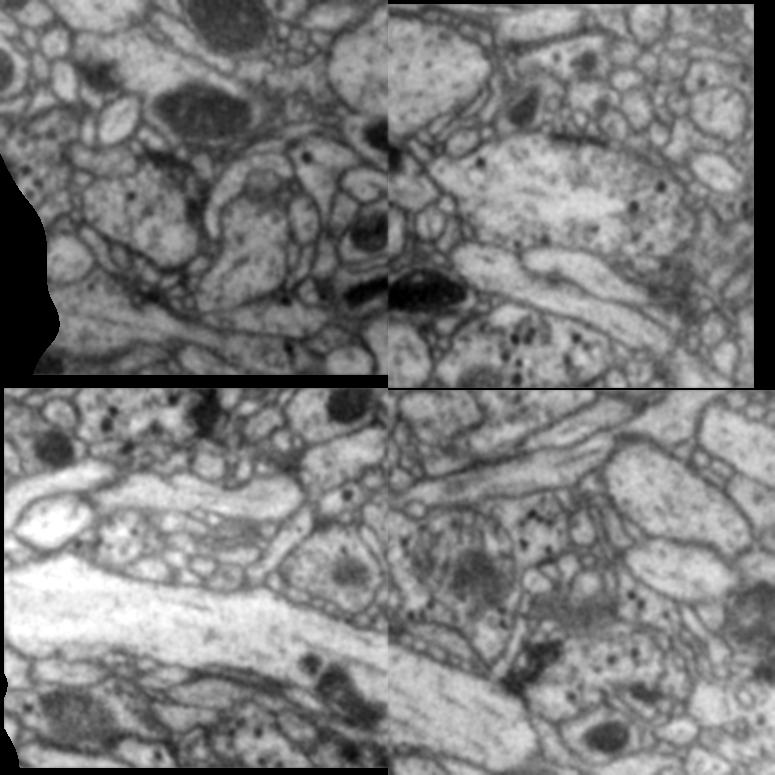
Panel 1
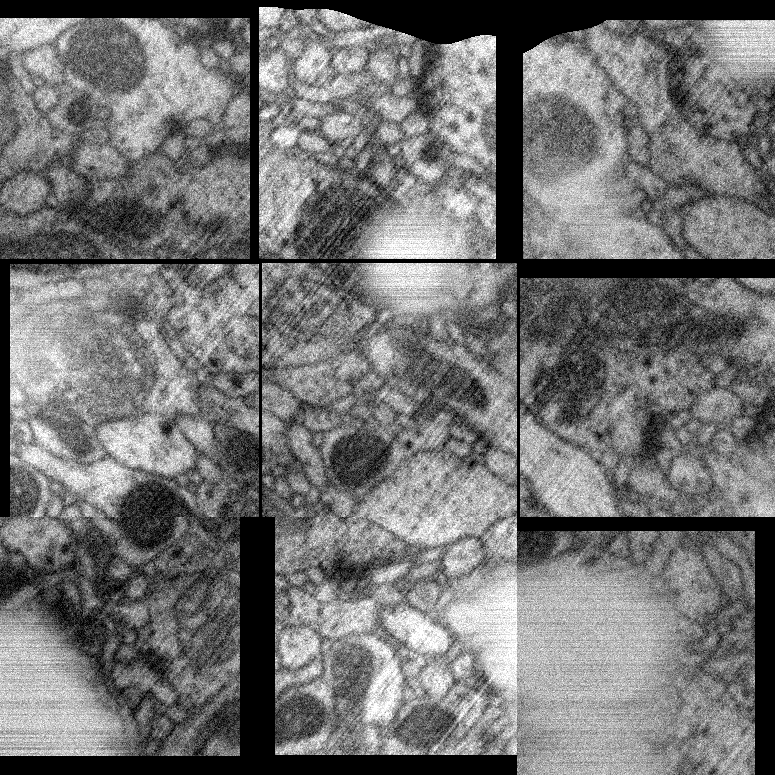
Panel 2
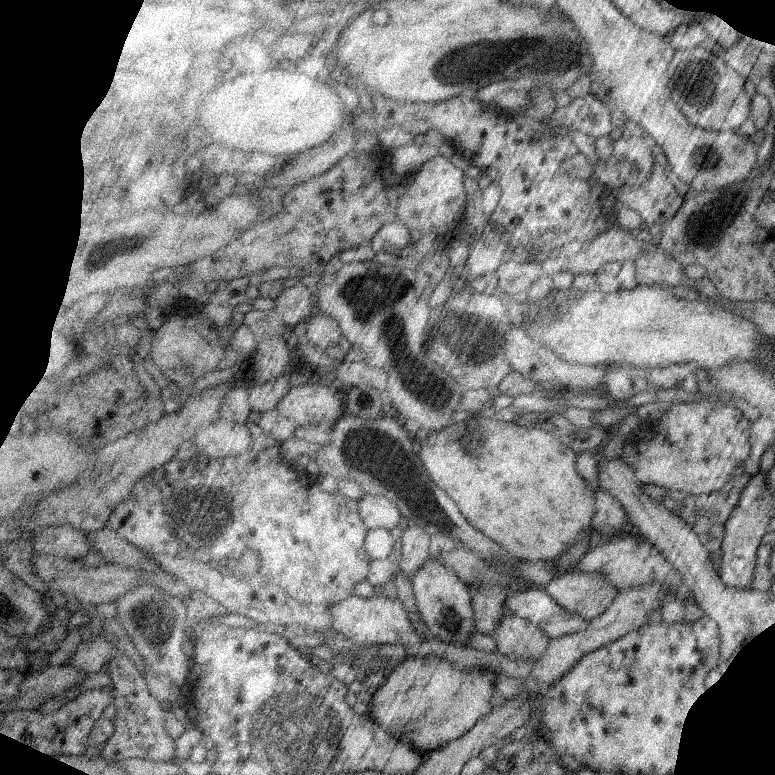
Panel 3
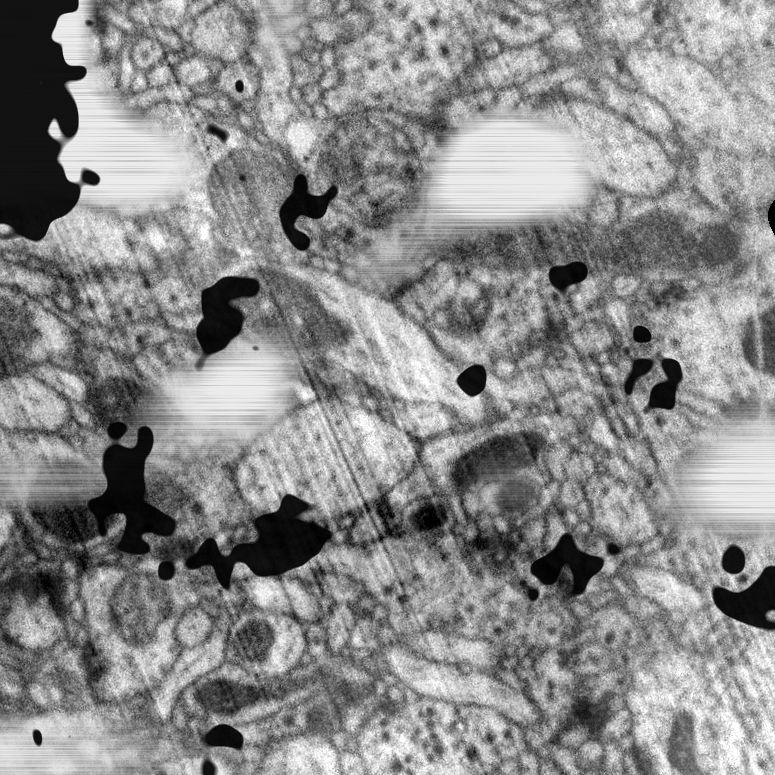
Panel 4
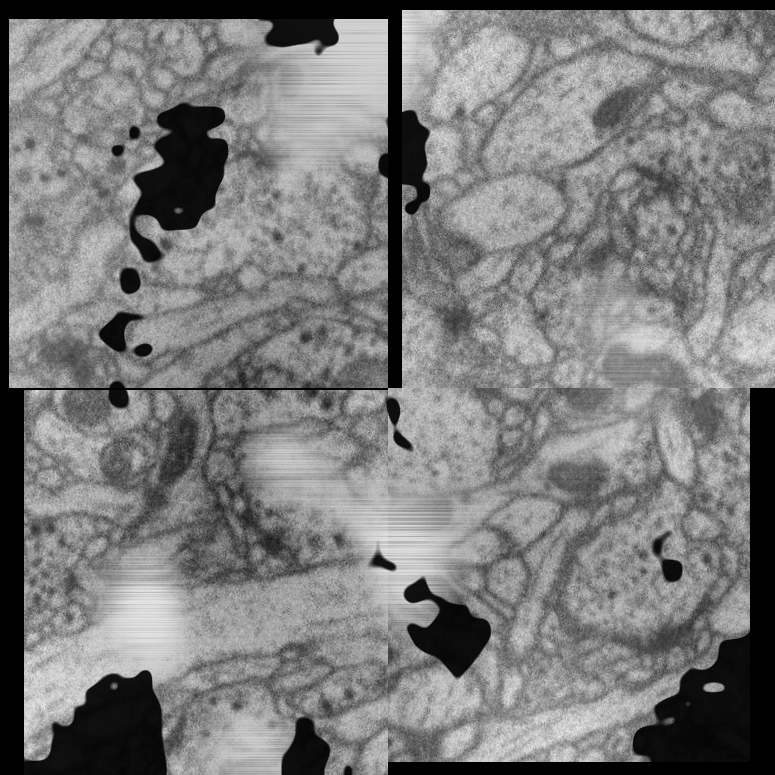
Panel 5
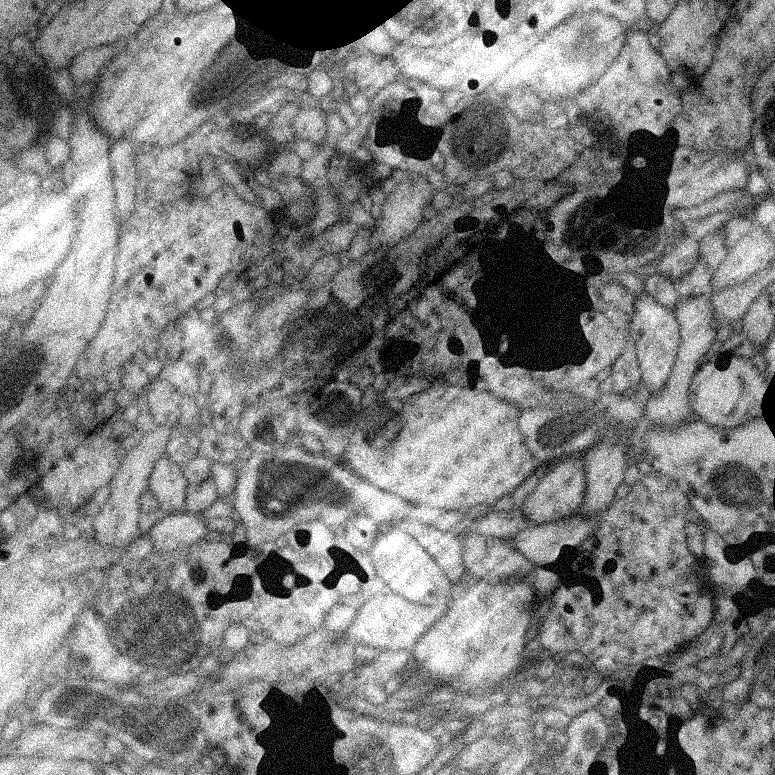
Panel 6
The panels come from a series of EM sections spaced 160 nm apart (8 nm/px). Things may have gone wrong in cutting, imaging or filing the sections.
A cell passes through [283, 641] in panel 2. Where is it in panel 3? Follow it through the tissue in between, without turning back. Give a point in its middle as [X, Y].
[517, 640]

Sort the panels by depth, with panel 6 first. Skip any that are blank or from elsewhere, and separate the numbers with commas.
6, 3, 5, 1, 4, 2

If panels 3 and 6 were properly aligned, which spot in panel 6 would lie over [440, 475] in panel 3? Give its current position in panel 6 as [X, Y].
[361, 473]

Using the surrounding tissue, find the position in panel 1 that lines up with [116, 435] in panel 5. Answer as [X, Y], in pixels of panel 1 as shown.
[330, 435]

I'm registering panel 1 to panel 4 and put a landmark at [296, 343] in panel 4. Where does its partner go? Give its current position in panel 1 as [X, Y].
[398, 732]

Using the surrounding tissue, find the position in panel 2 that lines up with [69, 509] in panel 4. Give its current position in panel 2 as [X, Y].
[144, 518]

